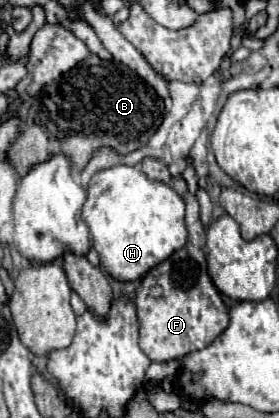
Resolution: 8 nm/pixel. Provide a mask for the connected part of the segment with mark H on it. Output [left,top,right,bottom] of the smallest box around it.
[83,165,187,281]

